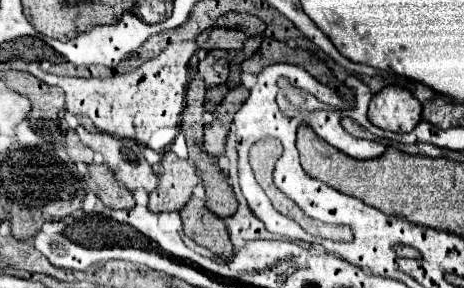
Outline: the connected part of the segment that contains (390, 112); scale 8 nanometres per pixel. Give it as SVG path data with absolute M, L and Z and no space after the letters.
M385 86L373 96L367 116L383 130L411 132L421 120L421 102L407 88Z

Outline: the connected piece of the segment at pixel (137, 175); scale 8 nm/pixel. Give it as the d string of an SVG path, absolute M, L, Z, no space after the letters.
M77 126L79 140L95 152L101 152L105 164L113 170L115 178L131 192L143 188L151 192L157 186L157 176L153 168L143 158L143 146L135 140L115 138L111 134L91 134L83 126Z

